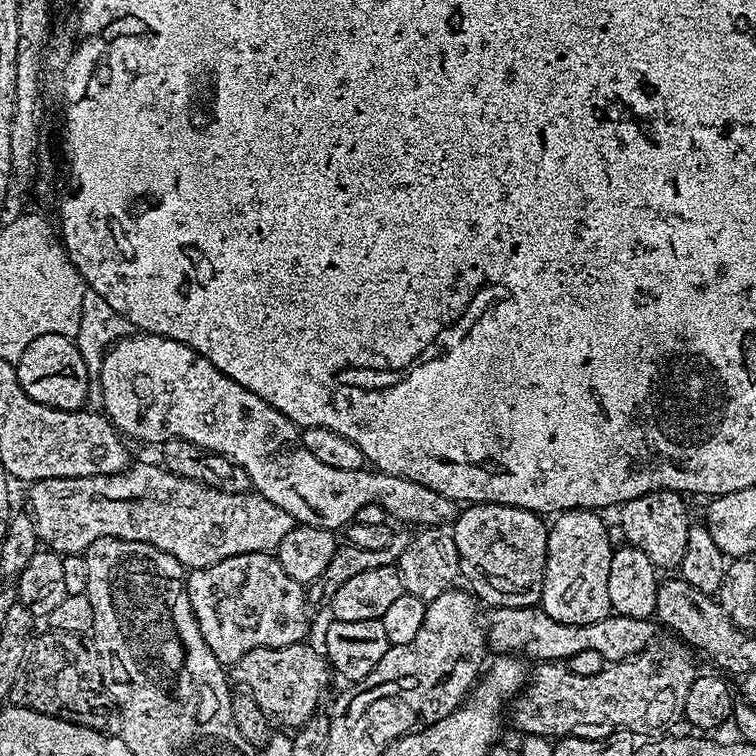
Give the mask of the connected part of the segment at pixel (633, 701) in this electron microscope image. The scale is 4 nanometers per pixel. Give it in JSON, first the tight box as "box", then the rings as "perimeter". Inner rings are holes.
{"box":[510,640,698,740],"perimeter":[[[672,640],[666,641],[665,644],[653,642],[648,648],[630,658],[605,663],[601,672],[571,672],[568,666],[560,662],[537,663],[536,673],[533,676],[531,673],[520,695],[511,701],[510,716],[512,712],[513,726],[521,728],[521,733],[543,738],[563,738],[574,735],[593,740],[613,728],[625,728],[640,738],[659,733],[656,732],[659,728],[681,719],[686,694],[698,675],[695,660],[697,657],[690,651],[689,645]]]}

